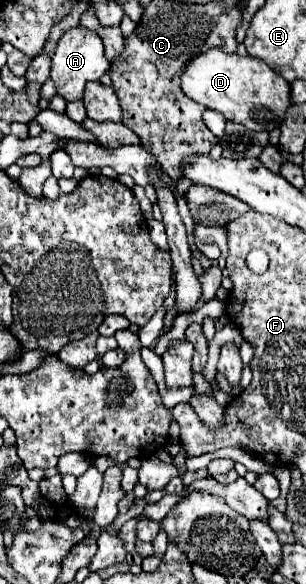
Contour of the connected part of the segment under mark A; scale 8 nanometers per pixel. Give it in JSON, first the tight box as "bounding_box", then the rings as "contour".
{"bounding_box":[51,28,109,102],"contour":[[[71,28],[67,30],[55,50],[53,64],[51,64],[51,80],[55,82],[55,88],[59,96],[63,96],[67,102],[81,100],[83,88],[89,80],[99,80],[109,70],[109,60],[103,50],[103,42],[97,36],[97,32],[85,30],[85,28]]]}

